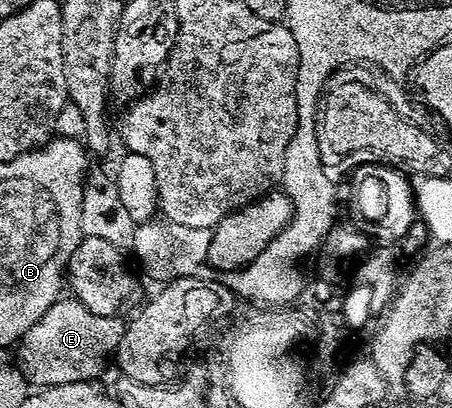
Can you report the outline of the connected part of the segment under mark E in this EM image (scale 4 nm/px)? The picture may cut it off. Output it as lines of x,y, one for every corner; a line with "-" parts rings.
70,297
59,298
38,318
16,342
18,359
26,371
34,375
34,387
55,387
69,383
88,383
106,367
106,359
118,350
123,320
108,315
93,315

